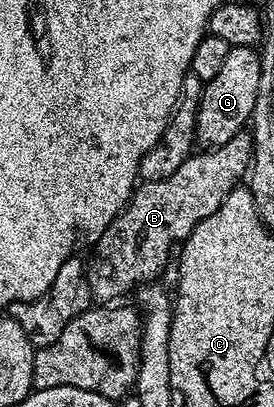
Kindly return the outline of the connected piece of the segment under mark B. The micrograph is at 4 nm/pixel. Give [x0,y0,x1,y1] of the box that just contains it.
[85,133,253,300]

